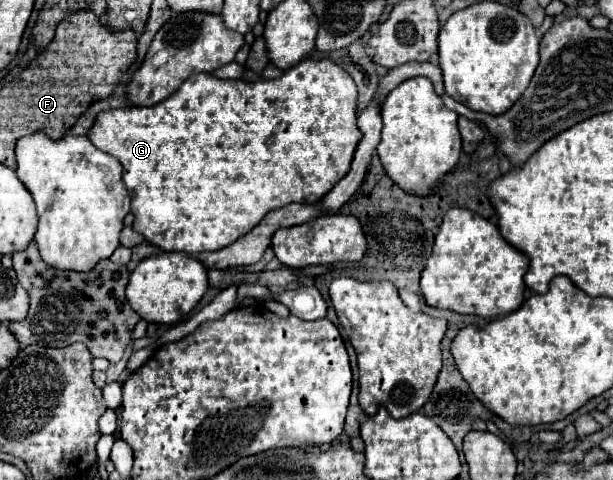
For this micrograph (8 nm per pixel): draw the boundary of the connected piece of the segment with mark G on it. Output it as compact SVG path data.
M304 59L296 67L288 69L280 79L272 81L256 81L246 83L240 79L218 79L210 73L198 73L192 75L188 81L180 85L180 89L168 97L166 101L152 105L152 107L124 107L124 109L108 109L96 117L96 125L88 131L88 139L104 153L114 155L122 165L122 181L132 197L132 213L134 213L134 231L144 235L152 245L160 247L162 251L178 251L196 255L200 251L210 249L222 249L230 243L234 243L238 237L246 235L252 227L256 227L262 217L278 207L290 205L290 203L320 203L322 197L350 171L350 163L356 151L356 145L360 143L362 135L356 123L358 103L356 103L356 85L354 79L336 63L330 59Z

